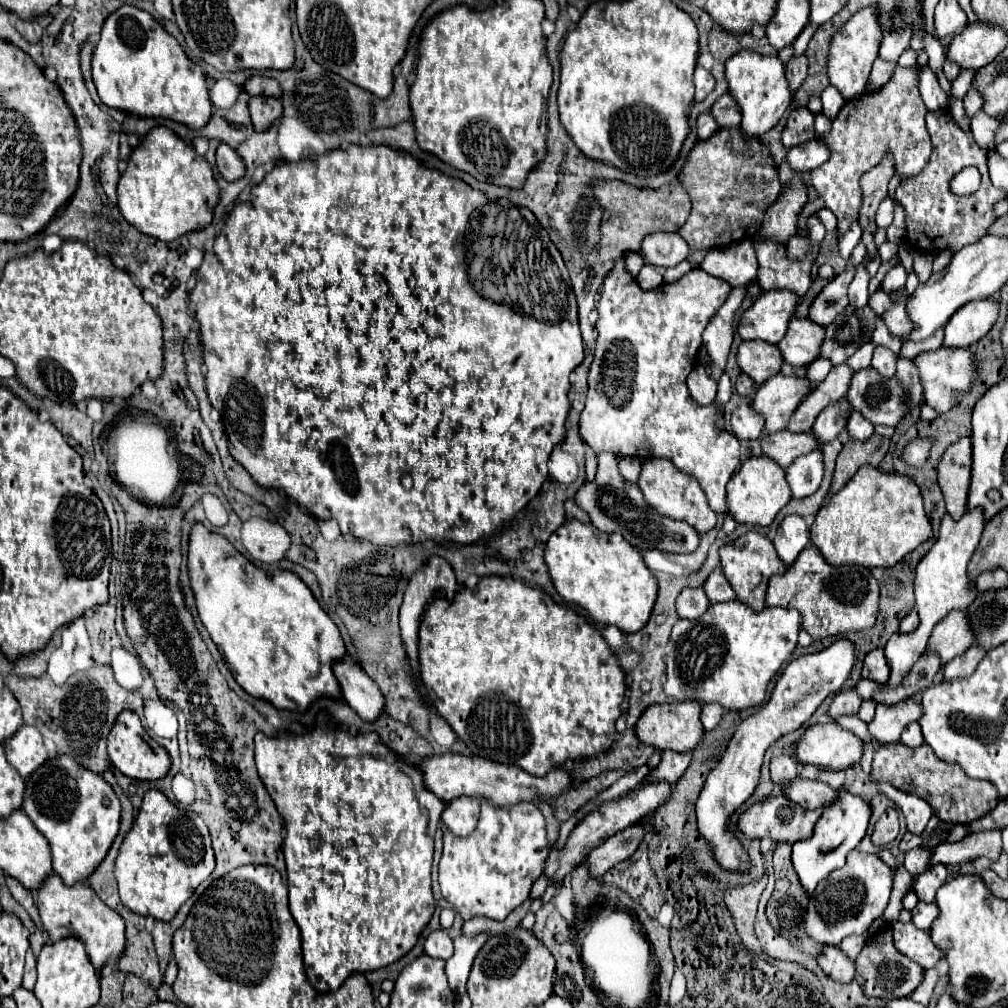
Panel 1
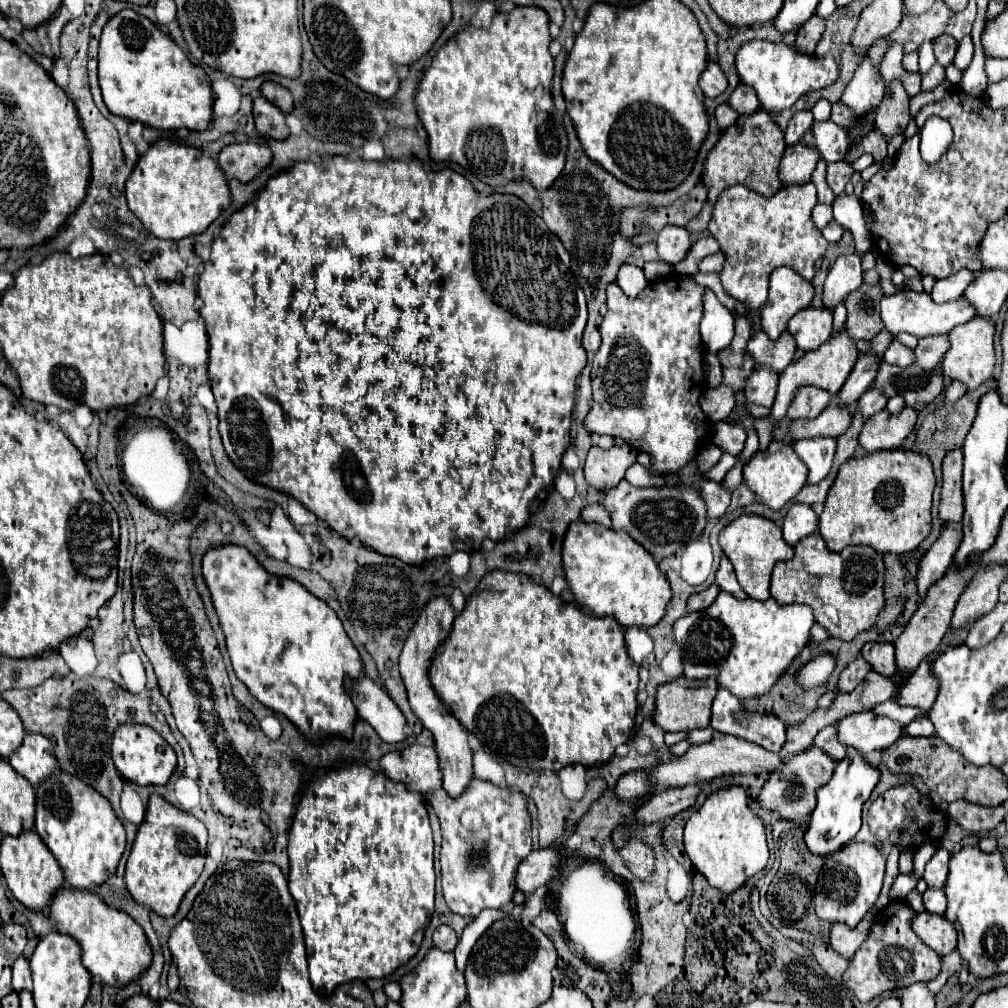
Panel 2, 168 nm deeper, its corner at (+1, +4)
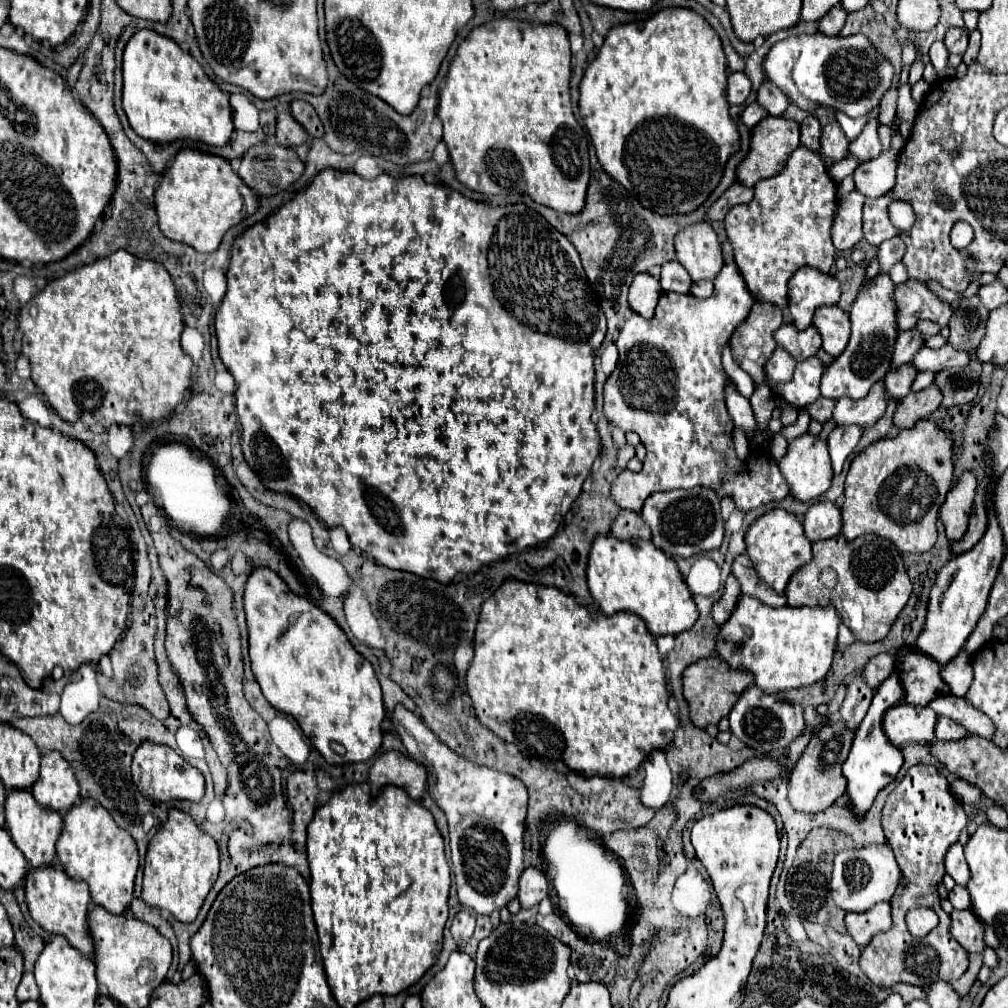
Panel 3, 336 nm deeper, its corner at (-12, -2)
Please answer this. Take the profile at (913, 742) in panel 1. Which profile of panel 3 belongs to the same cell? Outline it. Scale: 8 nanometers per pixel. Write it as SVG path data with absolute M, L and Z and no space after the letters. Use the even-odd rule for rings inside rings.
M939 717L937 721L937 729L935 729L935 737L939 741L953 741L953 739L965 739L969 735L969 731L965 727L961 727L959 723L955 723L951 717Z

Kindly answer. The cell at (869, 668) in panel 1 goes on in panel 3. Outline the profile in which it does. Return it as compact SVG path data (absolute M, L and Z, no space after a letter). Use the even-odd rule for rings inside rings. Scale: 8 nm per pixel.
M907 649L897 657L897 667L901 669L901 683L905 685L905 701L913 705L929 705L935 697L951 695L943 679L939 679L939 663L931 657Z

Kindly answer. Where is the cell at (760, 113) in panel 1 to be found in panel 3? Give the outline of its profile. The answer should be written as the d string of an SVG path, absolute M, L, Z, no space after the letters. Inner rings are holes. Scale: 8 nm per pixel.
M823 33L789 37L771 47L763 69L767 79L783 89L797 107L811 111L837 103L837 111L853 119L879 107L881 97L889 91L893 81L891 61L885 59L863 33L849 37L827 37Z

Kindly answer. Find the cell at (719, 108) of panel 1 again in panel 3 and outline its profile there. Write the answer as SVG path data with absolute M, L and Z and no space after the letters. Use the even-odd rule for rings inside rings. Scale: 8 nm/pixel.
M765 81L761 85L761 89L757 91L757 101L769 111L769 115L783 115L783 111L791 103L777 85L771 85L771 81Z

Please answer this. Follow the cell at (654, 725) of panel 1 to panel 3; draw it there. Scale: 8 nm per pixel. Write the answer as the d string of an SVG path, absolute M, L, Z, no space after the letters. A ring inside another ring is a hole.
M709 655L689 665L683 673L683 693L689 703L693 723L701 729L705 729L707 725L717 725L721 717L729 715L735 701L749 685L753 685L753 675L747 671L731 669L719 655Z

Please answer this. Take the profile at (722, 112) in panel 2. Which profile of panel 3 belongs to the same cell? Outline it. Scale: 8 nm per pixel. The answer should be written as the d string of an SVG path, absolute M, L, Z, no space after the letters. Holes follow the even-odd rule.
M753 101L753 103L749 103L747 105L747 109L743 111L743 123L747 125L747 127L755 127L761 119L765 119L769 113L757 103L757 101Z

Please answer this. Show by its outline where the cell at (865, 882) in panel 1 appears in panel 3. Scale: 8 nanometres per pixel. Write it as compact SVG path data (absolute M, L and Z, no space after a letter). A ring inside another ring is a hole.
M885 843L839 851L833 863L835 863L835 869L833 869L833 881L831 881L831 895L837 907L843 911L863 913L865 909L871 909L879 901L889 901L901 879L901 869L895 861L895 855Z

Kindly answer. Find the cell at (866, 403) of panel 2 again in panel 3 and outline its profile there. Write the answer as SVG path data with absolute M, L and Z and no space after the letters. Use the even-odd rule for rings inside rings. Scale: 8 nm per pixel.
M905 363L897 369L891 369L883 379L883 383L887 387L887 393L891 397L897 397L897 399L905 397L911 391L911 383L913 383L915 375L917 375L917 369L915 369L913 363Z

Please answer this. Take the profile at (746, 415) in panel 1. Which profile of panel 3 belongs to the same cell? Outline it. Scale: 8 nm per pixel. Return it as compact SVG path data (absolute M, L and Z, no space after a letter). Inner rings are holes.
M777 347L777 349L771 353L769 361L765 363L765 375L767 375L773 383L791 381L793 369L795 369L793 357L791 357L785 349L781 349L781 347Z

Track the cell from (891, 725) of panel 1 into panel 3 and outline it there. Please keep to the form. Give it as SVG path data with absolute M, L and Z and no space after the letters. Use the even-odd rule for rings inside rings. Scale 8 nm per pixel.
M959 651L957 657L953 657L945 667L941 667L941 677L951 687L951 693L955 697L965 697L973 683L971 655L967 651Z

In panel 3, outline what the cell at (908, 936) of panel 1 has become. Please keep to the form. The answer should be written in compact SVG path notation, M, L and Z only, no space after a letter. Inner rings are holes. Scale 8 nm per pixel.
M963 909L963 911L953 911L951 919L953 919L951 933L959 941L959 945L965 947L967 953L981 953L985 949L983 941L985 929L977 919L977 915L971 909Z

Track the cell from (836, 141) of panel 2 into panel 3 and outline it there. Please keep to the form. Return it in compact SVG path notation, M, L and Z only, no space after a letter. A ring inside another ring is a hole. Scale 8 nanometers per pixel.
M869 121L863 133L849 145L849 153L857 155L861 161L869 161L877 157L877 153L881 153L881 139L879 139L877 125L873 121Z

